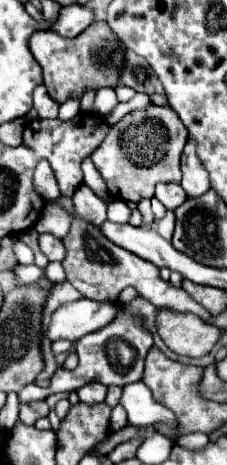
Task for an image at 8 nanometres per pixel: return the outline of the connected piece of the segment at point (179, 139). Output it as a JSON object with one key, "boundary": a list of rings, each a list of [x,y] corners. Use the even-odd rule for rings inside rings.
{"boundary":[[[148,105],[146,109],[126,113],[116,125],[112,125],[102,145],[94,151],[92,161],[100,171],[102,179],[106,181],[106,187],[112,197],[138,203],[144,197],[148,199],[154,197],[154,185],[160,181],[180,183],[182,179],[180,157],[186,141],[188,141],[186,127],[182,127],[182,121],[178,119],[178,115],[174,115],[174,111],[170,111],[170,107]],[[128,155],[136,155],[138,159],[148,157],[148,159],[160,159],[160,161],[138,163],[138,161],[132,161],[132,157]]]}

